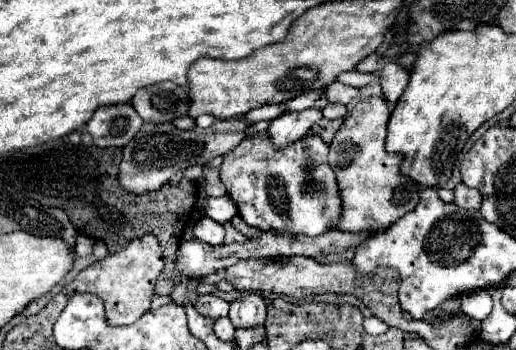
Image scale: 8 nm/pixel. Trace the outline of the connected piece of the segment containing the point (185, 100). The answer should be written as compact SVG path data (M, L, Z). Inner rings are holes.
M161 82L149 88L141 88L133 96L131 106L145 122L159 124L159 122L173 122L175 118L187 116L191 100L189 100L187 86Z

